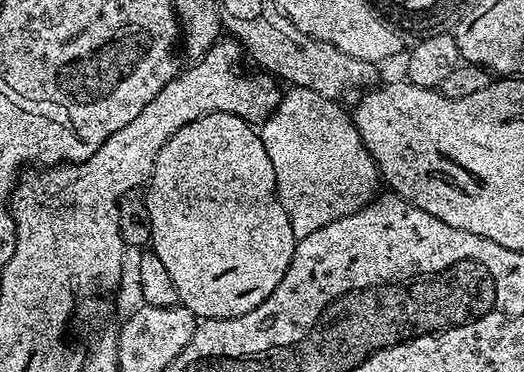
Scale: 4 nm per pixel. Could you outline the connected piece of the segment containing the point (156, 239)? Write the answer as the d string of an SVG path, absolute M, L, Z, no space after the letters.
M207 113L202 119L194 119L194 123L186 123L175 133L158 151L158 159L154 163L154 171L146 185L148 198L148 210L150 211L150 227L152 239L151 252L162 259L170 279L174 279L174 287L178 287L180 304L193 313L198 319L209 317L241 317L254 307L258 307L282 283L282 275L286 275L286 267L290 267L290 259L296 250L297 237L290 227L290 219L282 207L282 203L276 194L276 180L274 179L274 167L270 163L270 155L266 155L266 147L262 143L259 132L249 122L229 113Z

